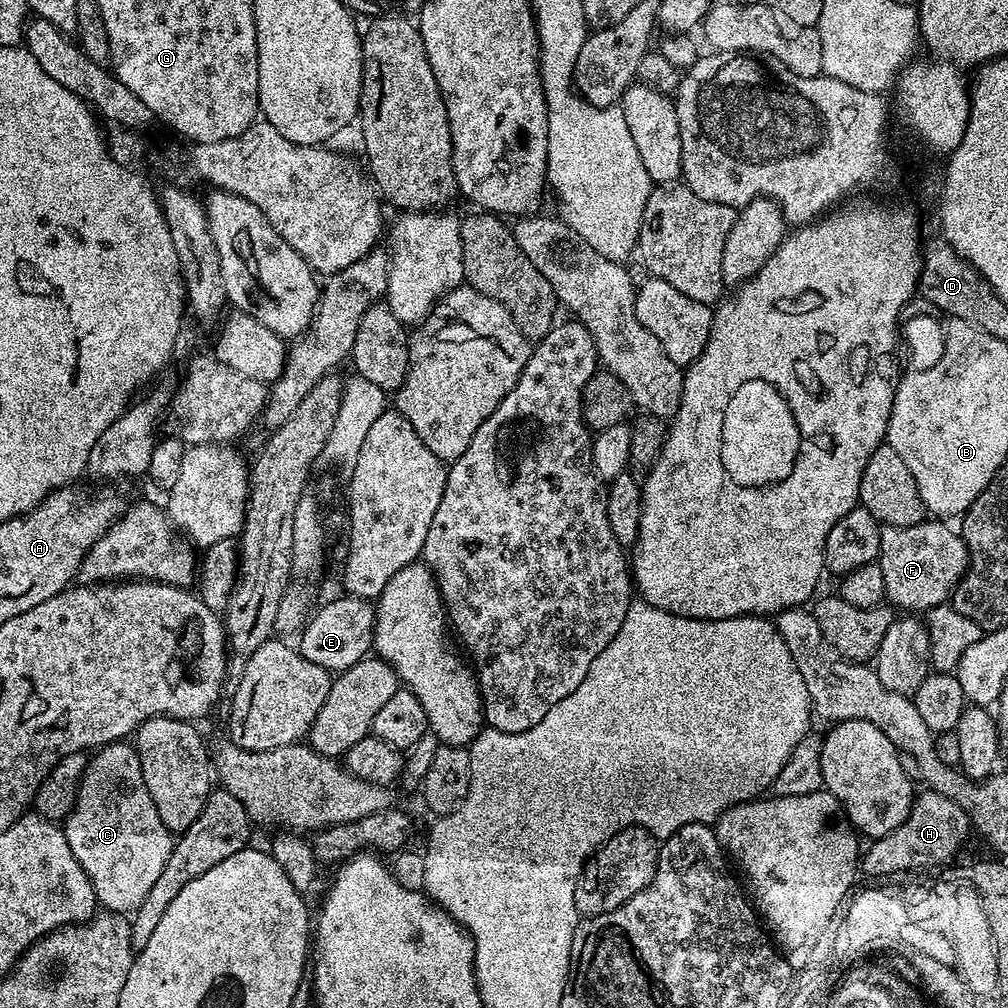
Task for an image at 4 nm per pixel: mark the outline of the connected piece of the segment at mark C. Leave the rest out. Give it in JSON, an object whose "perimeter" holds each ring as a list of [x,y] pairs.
{"perimeter":[[[117,742],[115,744],[106,744],[93,756],[96,757],[93,760],[89,759],[85,763],[84,774],[80,778],[76,793],[76,804],[72,808],[72,813],[63,821],[64,837],[66,838],[66,842],[70,842],[70,850],[74,854],[74,858],[78,858],[82,870],[86,870],[86,874],[90,878],[90,886],[94,886],[97,905],[101,909],[110,912],[131,914],[136,911],[138,906],[142,906],[142,902],[146,899],[146,894],[150,894],[150,889],[154,886],[154,881],[162,874],[162,870],[166,866],[166,858],[170,858],[170,854],[172,853],[174,834],[162,822],[162,818],[158,818],[158,809],[154,806],[154,798],[150,798],[150,790],[146,790],[146,782],[142,778],[140,759],[138,758],[135,747],[131,743]]]}

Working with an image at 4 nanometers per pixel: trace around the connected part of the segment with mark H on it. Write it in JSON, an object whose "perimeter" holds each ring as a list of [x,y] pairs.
{"perimeter":[[[931,790],[917,795],[912,801],[910,814],[902,823],[884,836],[877,836],[862,856],[862,872],[868,876],[892,876],[895,872],[908,872],[911,868],[924,868],[927,864],[944,864],[960,848],[964,840],[964,832],[960,823],[966,817],[962,809],[950,798],[942,798],[942,794]]]}

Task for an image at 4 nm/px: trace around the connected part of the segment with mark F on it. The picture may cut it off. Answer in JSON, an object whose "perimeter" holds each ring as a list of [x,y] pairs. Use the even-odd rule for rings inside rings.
{"perimeter":[[[925,518],[914,526],[881,527],[878,563],[886,582],[884,595],[893,600],[897,609],[905,608],[908,614],[927,614],[934,606],[949,603],[953,590],[968,571],[968,551],[964,537],[948,524],[951,523],[940,518]]]}

